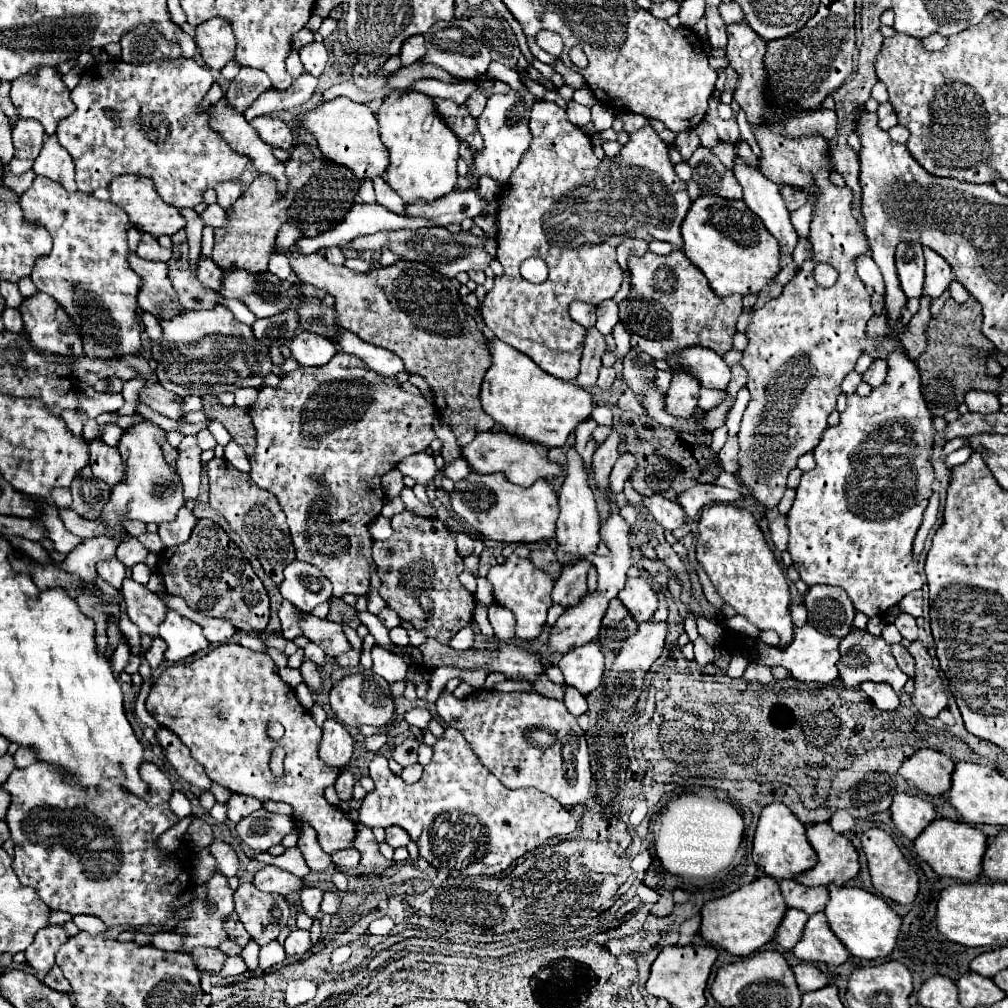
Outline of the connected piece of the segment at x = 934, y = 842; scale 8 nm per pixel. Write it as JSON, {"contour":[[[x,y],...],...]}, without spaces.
{"contour":[[[935,819],[917,839],[915,851],[927,861],[937,875],[961,879],[961,881],[977,881],[981,875],[981,859],[987,849],[987,837],[969,823],[959,823],[951,819]]]}

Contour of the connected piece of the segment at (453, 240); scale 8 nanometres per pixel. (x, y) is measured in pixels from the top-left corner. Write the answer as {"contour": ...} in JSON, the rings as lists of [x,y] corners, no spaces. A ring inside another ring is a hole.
{"contour":[[[433,227],[433,229],[399,229],[399,231],[379,231],[375,235],[359,237],[349,243],[351,249],[381,249],[383,245],[389,245],[401,259],[411,259],[411,261],[423,261],[425,265],[431,265],[445,277],[455,277],[457,273],[465,271],[485,271],[491,263],[491,255],[483,249],[487,241],[487,235],[473,235],[469,231],[459,231],[459,233],[449,233],[445,227]]]}

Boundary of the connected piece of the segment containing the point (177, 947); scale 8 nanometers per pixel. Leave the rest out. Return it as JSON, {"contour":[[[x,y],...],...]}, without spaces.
{"contour":[[[155,933],[153,945],[165,951],[183,951],[183,935],[179,933]]]}

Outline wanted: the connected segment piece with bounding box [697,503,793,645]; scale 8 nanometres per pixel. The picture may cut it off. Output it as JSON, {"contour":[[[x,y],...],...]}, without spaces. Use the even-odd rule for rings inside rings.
{"contour":[[[725,503],[707,505],[701,511],[697,535],[697,561],[707,571],[711,583],[725,603],[739,615],[749,619],[761,631],[773,629],[779,633],[781,643],[789,645],[793,639],[793,623],[789,617],[789,587],[787,579],[765,541],[755,517],[745,507]]]}

